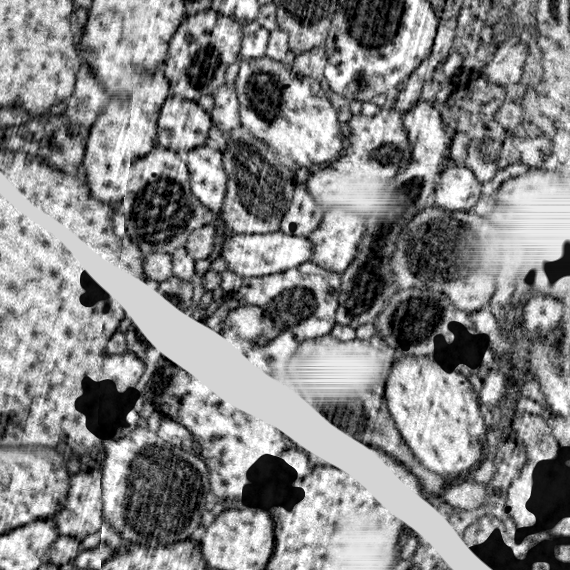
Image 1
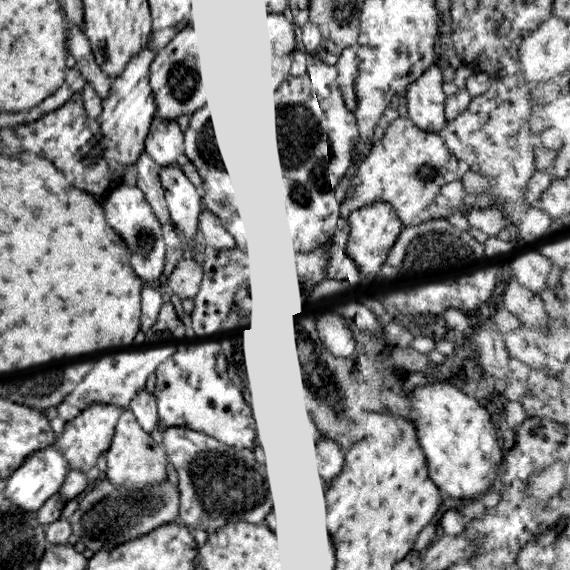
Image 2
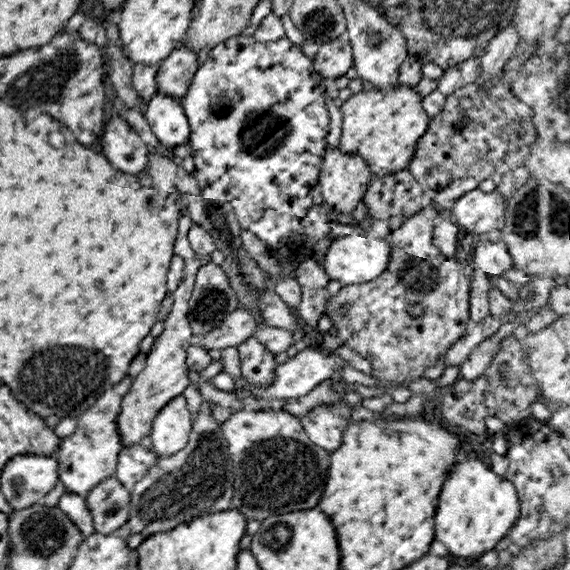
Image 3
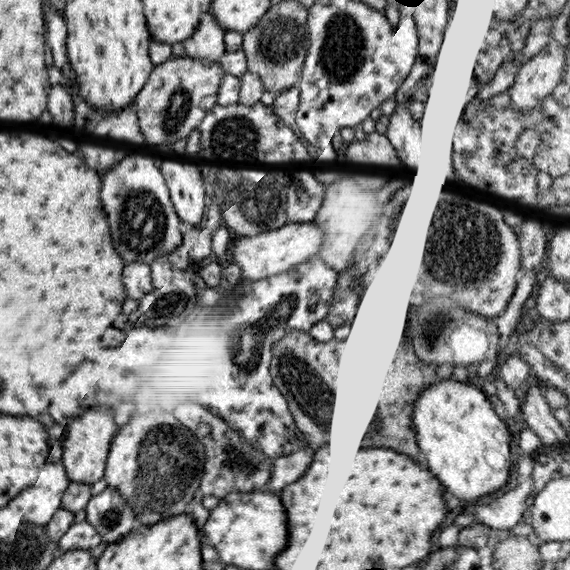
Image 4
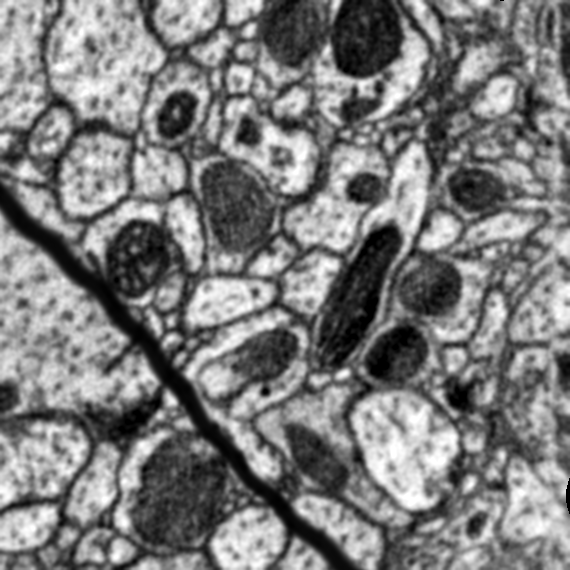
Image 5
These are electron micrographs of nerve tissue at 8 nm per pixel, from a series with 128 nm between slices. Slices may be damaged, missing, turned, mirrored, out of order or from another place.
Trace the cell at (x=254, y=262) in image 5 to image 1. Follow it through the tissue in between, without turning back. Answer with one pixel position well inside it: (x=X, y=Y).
(x=303, y=216)

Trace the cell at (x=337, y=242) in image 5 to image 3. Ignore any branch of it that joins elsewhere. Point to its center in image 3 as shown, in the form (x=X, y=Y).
(x=383, y=128)

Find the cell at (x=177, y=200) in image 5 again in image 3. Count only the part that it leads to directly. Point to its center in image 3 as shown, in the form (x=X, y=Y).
(x=165, y=116)

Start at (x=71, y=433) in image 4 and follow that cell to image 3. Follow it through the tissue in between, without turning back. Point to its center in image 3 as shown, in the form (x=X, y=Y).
(x=165, y=375)

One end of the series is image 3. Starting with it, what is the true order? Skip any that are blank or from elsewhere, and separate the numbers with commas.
3, 2, 4, 1, 5

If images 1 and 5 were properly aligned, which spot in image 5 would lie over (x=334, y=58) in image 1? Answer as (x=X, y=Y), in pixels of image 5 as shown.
(x=322, y=87)

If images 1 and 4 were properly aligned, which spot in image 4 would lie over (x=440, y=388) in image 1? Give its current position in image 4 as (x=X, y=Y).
(x=462, y=399)

